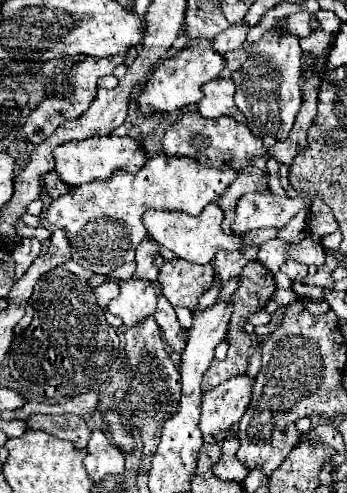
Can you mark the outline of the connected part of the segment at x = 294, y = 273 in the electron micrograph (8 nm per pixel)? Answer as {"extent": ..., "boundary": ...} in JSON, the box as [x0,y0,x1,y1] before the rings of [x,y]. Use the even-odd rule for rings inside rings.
{"extent":[280,261,308,281],"boundary":[[[286,261],[286,263],[280,267],[280,271],[290,277],[292,281],[304,279],[304,277],[308,275],[308,267],[302,265],[302,263],[296,263],[296,261]]]}

